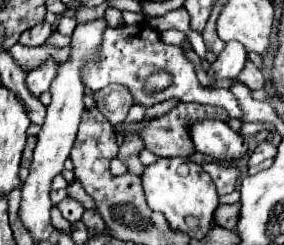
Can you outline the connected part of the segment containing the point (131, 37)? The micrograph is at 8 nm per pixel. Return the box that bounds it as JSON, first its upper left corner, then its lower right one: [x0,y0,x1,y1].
[81,23,243,121]

